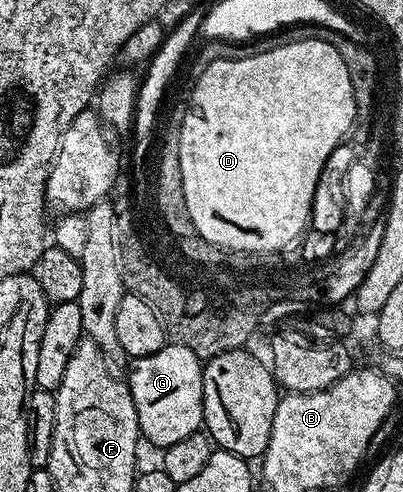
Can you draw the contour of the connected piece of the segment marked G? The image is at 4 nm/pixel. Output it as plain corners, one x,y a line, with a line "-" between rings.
168,342
154,354
135,357
131,364
126,383
138,414
140,435
147,443
149,440
157,450
163,450
201,431
204,423
204,370
202,360
194,350

